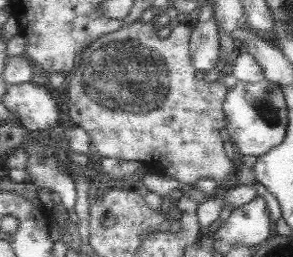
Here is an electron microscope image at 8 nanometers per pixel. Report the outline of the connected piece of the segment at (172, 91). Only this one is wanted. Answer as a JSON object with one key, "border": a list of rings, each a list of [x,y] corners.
{"border":[[[177,18],[166,38],[159,38],[157,29],[154,22],[137,21],[85,47],[68,85],[66,99],[70,120],[89,134],[94,160],[115,158],[123,161],[123,166],[137,161],[155,168],[161,175],[171,176],[182,186],[191,188],[197,180],[210,178],[221,188],[229,174],[237,173],[239,168],[239,164],[227,156],[221,138],[221,128],[228,124],[224,102],[229,88],[223,82],[197,80],[190,50],[192,29],[184,20]]]}

